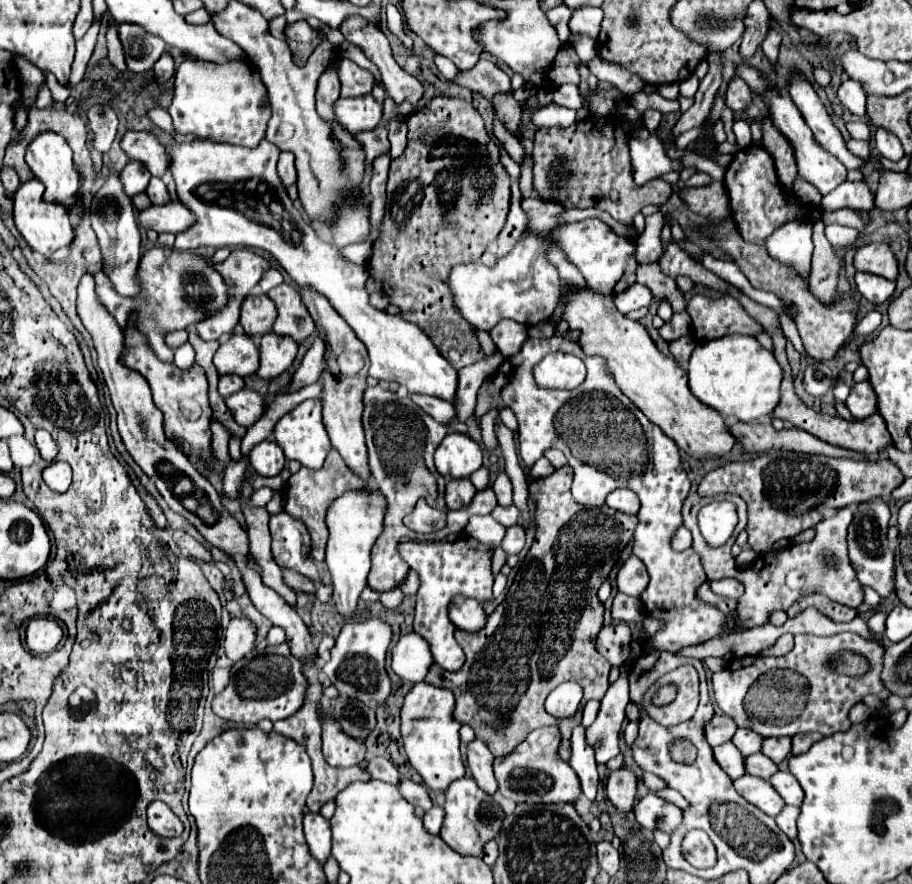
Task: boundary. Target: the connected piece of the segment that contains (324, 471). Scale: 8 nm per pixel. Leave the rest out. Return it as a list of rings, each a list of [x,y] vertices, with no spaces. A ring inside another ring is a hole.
[[[330,450],[324,466],[320,470],[308,470],[308,468],[300,468],[296,474],[292,474],[286,482],[286,504],[284,510],[288,514],[292,514],[292,518],[302,520],[304,526],[310,532],[312,538],[312,558],[322,562],[324,560],[324,546],[328,540],[328,530],[324,524],[324,516],[326,516],[326,508],[330,506],[332,498],[338,498],[342,492],[346,490],[364,490],[366,488],[366,480],[358,478],[342,460],[342,456],[338,454],[338,450]]]

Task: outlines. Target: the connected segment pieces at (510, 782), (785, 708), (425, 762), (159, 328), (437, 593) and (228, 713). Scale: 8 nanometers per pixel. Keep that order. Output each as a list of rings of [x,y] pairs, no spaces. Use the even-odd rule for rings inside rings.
[[[546,726],[534,730],[512,754],[504,758],[496,758],[494,774],[498,780],[498,790],[504,798],[514,802],[576,802],[580,794],[580,782],[576,772],[568,762],[558,756],[560,732],[556,726]]]
[[[798,634],[796,636],[796,646],[792,648],[792,652],[776,658],[776,656],[744,656],[744,658],[732,658],[724,670],[716,672],[712,676],[712,684],[714,684],[714,694],[716,694],[716,704],[720,706],[720,710],[730,716],[736,726],[740,728],[750,728],[758,734],[800,734],[800,732],[820,732],[822,736],[830,736],[836,732],[844,732],[850,730],[852,722],[848,718],[852,706],[860,704],[864,696],[874,694],[880,698],[888,698],[892,696],[892,692],[884,686],[884,680],[880,678],[880,670],[882,670],[882,660],[884,660],[884,648],[876,646],[870,640],[864,640],[858,634],[836,634],[836,636],[812,636],[812,634]],[[838,650],[854,650],[862,656],[868,658],[868,662],[872,664],[870,674],[862,676],[862,678],[850,678],[850,676],[840,676],[840,674],[832,674],[824,668],[824,660],[828,658],[828,654]]]
[[[426,682],[412,684],[400,710],[400,734],[410,764],[432,790],[446,790],[454,780],[464,776],[460,756],[460,722],[454,718],[454,694],[446,688],[436,688]]]
[[[168,248],[148,250],[140,260],[138,272],[140,272],[142,286],[144,286],[142,298],[120,298],[110,288],[110,280],[102,272],[94,274],[96,294],[98,294],[102,306],[116,318],[116,322],[120,318],[128,318],[134,312],[136,328],[148,340],[150,350],[154,350],[162,362],[172,362],[174,352],[164,344],[166,330],[184,330],[184,328],[198,324],[204,318],[210,318],[212,314],[220,312],[228,304],[228,298],[230,298],[228,284],[224,282],[224,276],[204,256],[194,254],[194,252],[168,250]]]
[[[473,538],[458,539],[450,544],[450,542],[440,542],[442,546],[436,548],[436,542],[402,542],[400,544],[400,558],[418,574],[420,578],[420,588],[416,592],[416,614],[414,614],[414,632],[418,632],[420,636],[424,636],[430,644],[432,656],[436,660],[436,664],[440,668],[450,668],[448,672],[456,672],[452,668],[460,668],[464,666],[464,652],[458,646],[458,642],[454,640],[454,626],[448,618],[448,608],[454,600],[454,596],[464,596],[464,598],[474,598],[478,602],[486,602],[492,600],[492,584],[494,584],[494,572],[492,572],[492,556],[494,550],[492,546],[484,546]]]
[[[278,644],[268,650],[254,650],[242,660],[234,662],[226,690],[212,700],[216,716],[236,724],[258,724],[262,718],[272,722],[296,714],[306,702],[308,680],[304,678],[304,662],[292,656],[290,646]]]

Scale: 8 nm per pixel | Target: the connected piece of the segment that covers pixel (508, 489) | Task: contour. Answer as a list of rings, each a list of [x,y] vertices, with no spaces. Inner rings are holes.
[[[500,472],[492,484],[492,490],[498,496],[498,504],[500,506],[510,506],[512,504],[512,484],[506,472]]]

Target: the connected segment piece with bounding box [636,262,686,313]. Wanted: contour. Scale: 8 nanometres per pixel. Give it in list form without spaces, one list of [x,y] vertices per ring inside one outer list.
[[[658,262],[640,264],[640,268],[636,272],[636,280],[640,284],[646,284],[652,290],[652,294],[656,296],[656,300],[667,299],[674,313],[680,313],[686,309],[684,294],[678,289],[676,282],[660,270]]]

